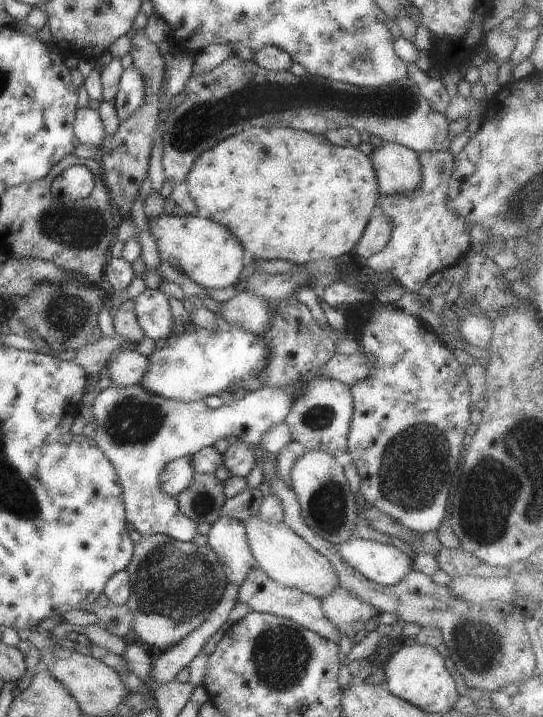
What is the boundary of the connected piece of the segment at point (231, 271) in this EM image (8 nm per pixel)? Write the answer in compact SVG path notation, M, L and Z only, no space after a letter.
M180 212L148 219L150 231L157 242L161 262L168 262L180 273L202 288L224 289L236 286L247 264L247 255L232 232L212 220Z

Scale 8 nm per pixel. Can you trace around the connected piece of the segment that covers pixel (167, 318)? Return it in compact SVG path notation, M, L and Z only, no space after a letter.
M146 289L138 298L133 298L138 325L146 337L155 342L168 339L174 320L166 294L158 289Z

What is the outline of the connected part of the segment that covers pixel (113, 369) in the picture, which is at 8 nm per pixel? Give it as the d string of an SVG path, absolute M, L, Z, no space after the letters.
M122 349L114 352L105 372L110 380L107 385L130 387L140 384L149 367L149 358L134 349Z

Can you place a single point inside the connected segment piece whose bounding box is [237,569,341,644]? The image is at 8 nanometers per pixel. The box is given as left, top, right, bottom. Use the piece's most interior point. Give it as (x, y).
(261, 594)

